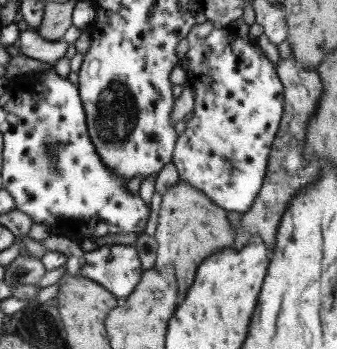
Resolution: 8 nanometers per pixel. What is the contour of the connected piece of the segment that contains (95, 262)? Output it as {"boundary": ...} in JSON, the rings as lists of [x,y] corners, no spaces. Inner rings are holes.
{"boundary":[[[102,245],[92,251],[83,251],[78,264],[66,264],[68,274],[93,280],[118,301],[123,301],[136,288],[142,270],[133,246]]]}

